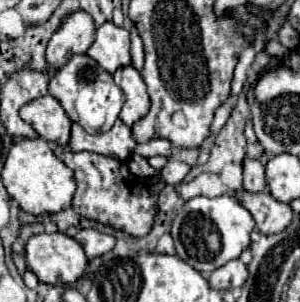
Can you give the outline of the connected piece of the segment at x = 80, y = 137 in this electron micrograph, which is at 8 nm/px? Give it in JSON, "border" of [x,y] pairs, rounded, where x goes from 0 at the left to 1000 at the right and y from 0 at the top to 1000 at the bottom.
{"border":[[[387,397],[387,411],[340,444],[293,444],[273,417],[240,411],[240,444],[233,444],[233,470],[227,490],[240,503],[320,503],[340,517],[373,517],[387,530],[433,530],[440,503],[447,503],[453,470],[440,464],[440,437],[433,424],[407,404]]]}

